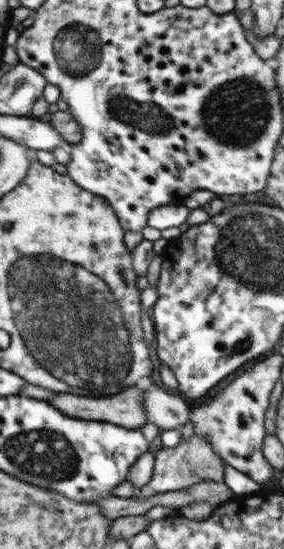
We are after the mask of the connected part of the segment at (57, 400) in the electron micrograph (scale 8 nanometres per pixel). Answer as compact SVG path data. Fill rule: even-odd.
M131 386L129 390L111 397L81 398L73 394L56 394L48 398L49 406L57 407L69 418L115 423L117 426L141 429L148 424L143 408L143 390Z

